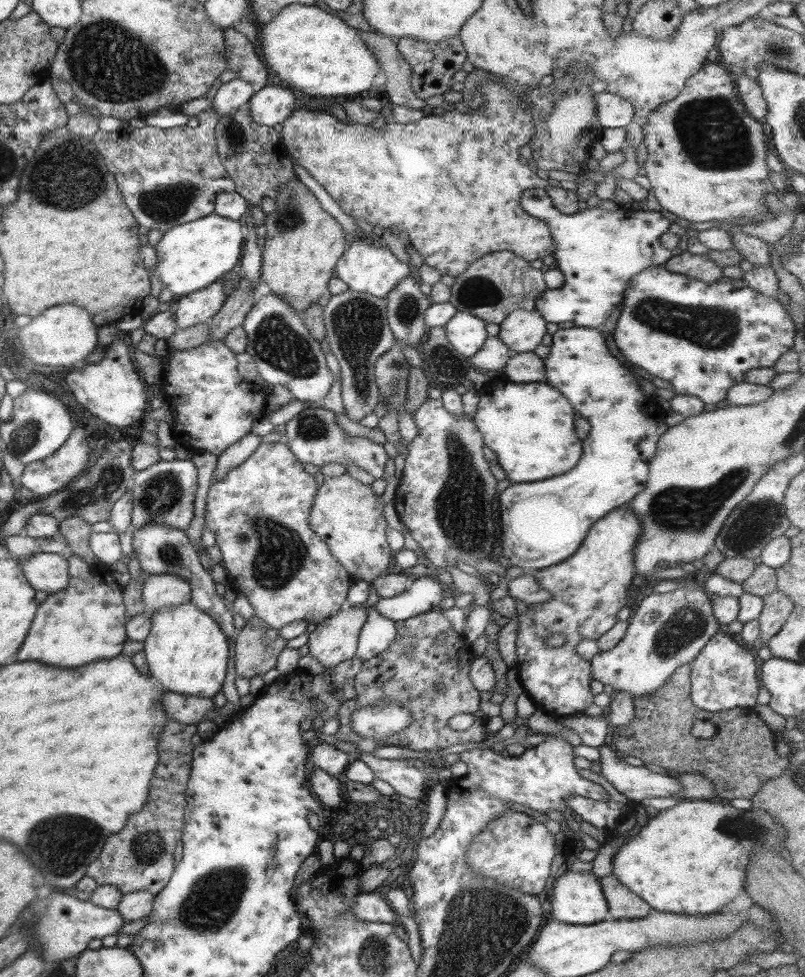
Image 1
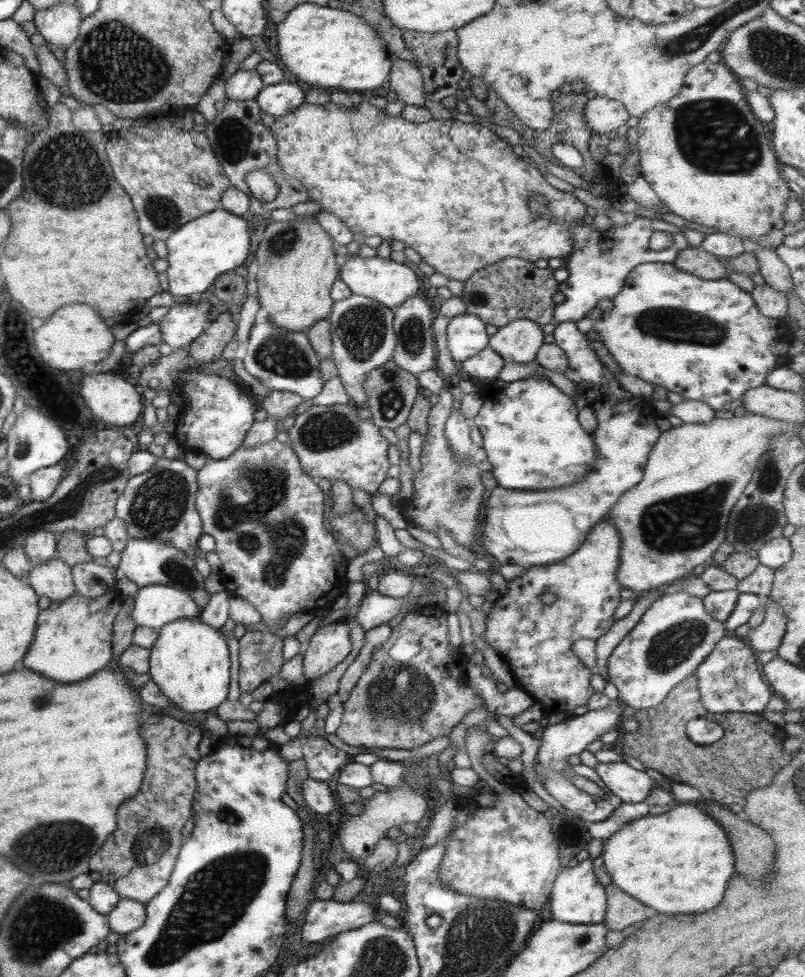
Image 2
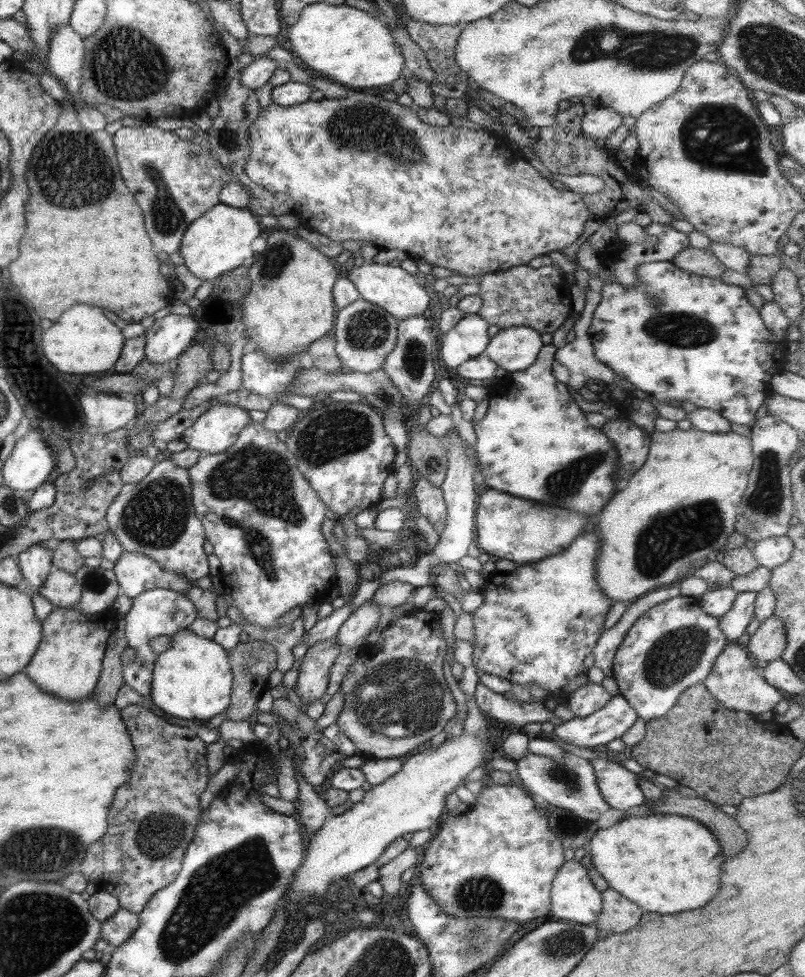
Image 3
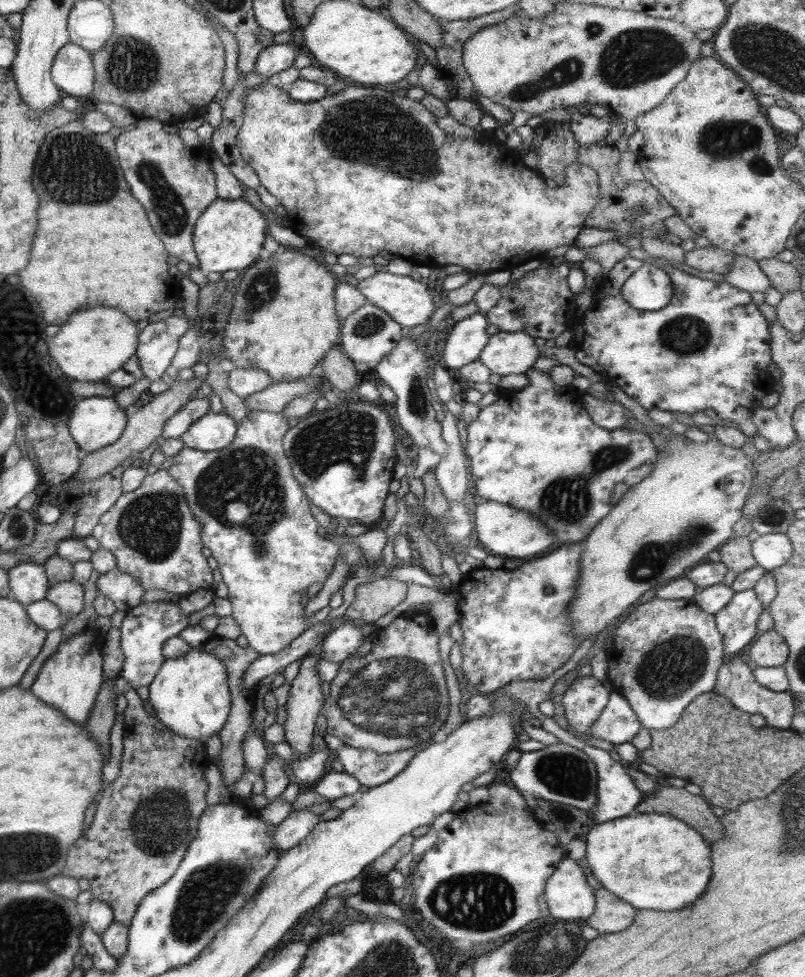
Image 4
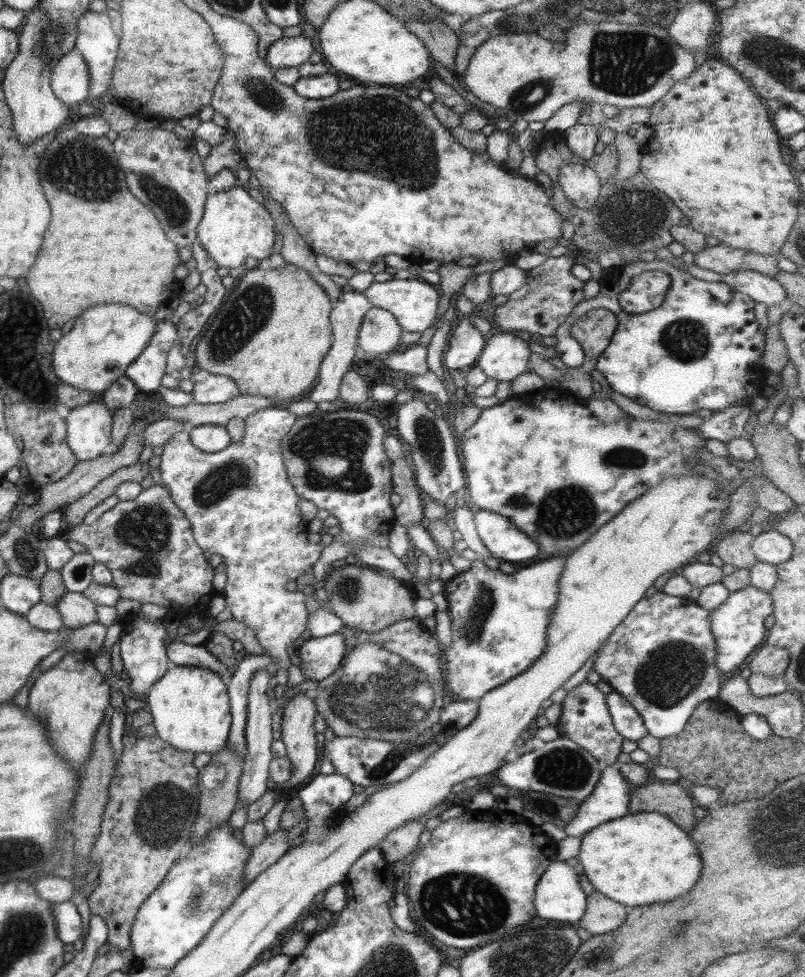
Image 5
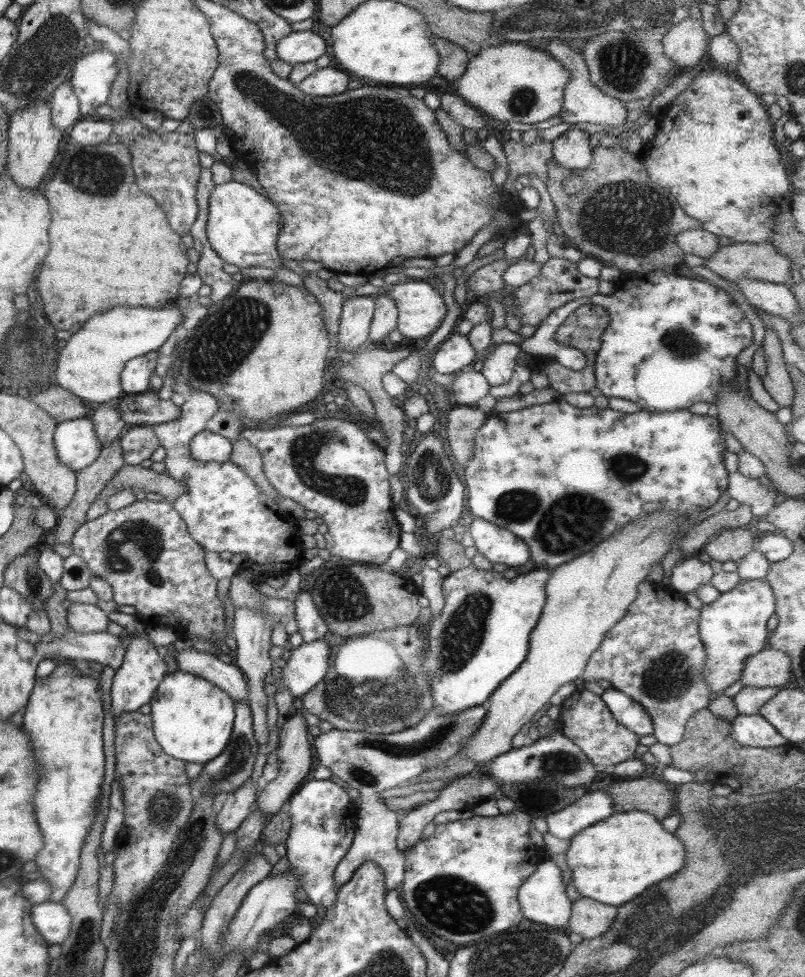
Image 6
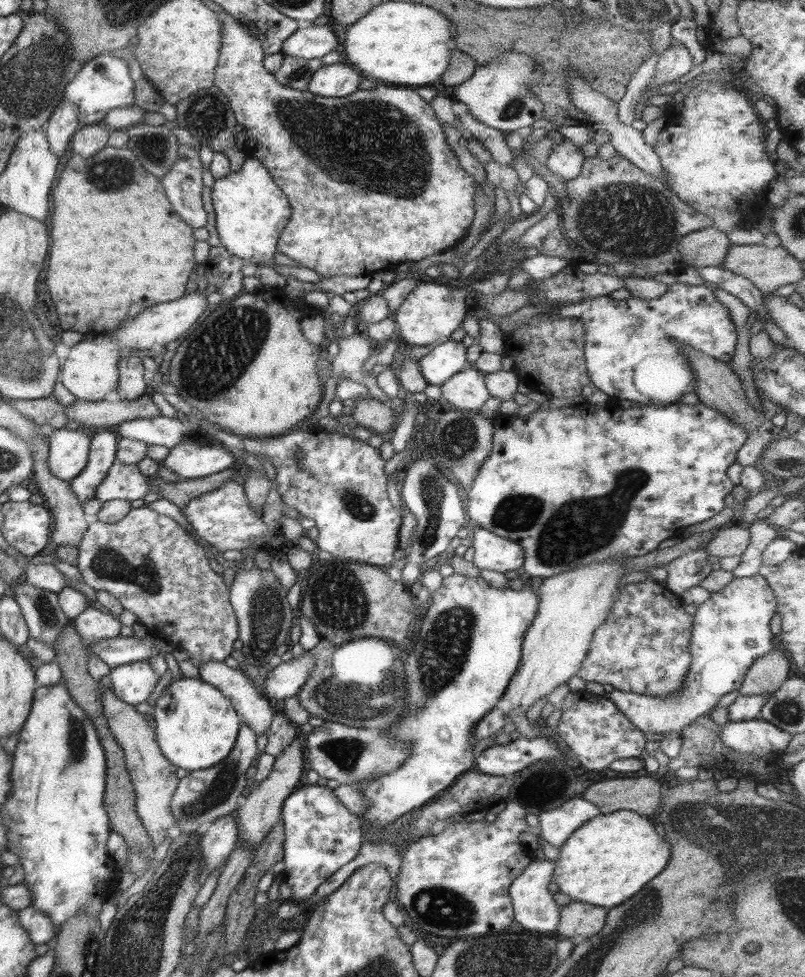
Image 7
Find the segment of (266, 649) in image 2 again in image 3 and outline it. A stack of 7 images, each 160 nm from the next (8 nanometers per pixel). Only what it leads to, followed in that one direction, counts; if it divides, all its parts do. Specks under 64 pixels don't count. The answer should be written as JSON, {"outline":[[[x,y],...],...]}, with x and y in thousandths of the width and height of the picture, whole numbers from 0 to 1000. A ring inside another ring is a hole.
{"outline":[[[308,655],[304,658],[296,657],[294,661],[282,669],[288,688],[288,700],[280,736],[299,738],[311,733],[322,711],[332,705],[334,690],[343,685],[343,665],[334,658]]]}

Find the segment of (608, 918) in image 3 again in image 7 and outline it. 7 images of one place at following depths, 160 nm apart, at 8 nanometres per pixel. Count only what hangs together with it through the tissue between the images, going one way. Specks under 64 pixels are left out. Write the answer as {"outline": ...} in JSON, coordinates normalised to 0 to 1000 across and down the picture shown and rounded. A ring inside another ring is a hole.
{"outline":[[[707,923],[696,929],[694,937],[689,952],[692,956],[704,960],[727,958],[729,961],[749,950],[754,930],[724,925],[724,923]]]}

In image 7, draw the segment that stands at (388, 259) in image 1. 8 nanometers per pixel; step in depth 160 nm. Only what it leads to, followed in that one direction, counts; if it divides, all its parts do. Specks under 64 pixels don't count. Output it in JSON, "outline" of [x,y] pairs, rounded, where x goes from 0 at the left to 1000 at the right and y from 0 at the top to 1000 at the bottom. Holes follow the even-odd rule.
{"outline":[[[522,288],[508,298],[486,324],[492,332],[492,344],[498,345],[513,356],[554,349],[579,322],[575,305],[576,299],[574,297]]]}

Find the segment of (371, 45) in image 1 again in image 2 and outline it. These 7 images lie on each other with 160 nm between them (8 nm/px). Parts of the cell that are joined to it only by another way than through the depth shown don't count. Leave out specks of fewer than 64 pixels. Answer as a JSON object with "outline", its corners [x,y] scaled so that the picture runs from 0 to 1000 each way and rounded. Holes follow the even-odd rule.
{"outline":[[[483,54],[486,72],[481,77],[483,91],[492,96],[492,102],[503,107],[525,110],[528,99],[525,98],[524,76],[517,72],[517,68],[503,63]]]}

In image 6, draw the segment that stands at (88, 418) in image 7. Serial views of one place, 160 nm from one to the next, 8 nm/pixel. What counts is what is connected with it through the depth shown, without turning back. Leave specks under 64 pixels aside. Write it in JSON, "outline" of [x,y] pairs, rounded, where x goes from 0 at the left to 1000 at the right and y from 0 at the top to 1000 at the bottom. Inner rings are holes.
{"outline":[[[183,400],[173,403],[153,403],[145,408],[145,422],[155,431],[158,437],[204,434],[212,430],[217,431],[225,420],[210,408],[200,409],[193,401]]]}

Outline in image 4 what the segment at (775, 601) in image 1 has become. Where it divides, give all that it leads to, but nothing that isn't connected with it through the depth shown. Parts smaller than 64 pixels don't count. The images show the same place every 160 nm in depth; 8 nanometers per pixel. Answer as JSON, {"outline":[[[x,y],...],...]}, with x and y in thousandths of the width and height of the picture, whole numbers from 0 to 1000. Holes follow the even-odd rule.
{"outline":[[[960,644],[944,650],[930,663],[929,672],[940,683],[968,682],[975,678],[979,661],[974,653]]]}

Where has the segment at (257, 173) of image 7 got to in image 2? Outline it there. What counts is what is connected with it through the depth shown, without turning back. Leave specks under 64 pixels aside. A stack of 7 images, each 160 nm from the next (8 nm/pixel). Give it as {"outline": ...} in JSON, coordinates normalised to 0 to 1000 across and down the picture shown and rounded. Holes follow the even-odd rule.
{"outline":[[[275,213],[226,229],[204,246],[207,254],[207,299],[215,303],[242,304],[250,301],[273,280],[299,271],[309,256],[311,240],[309,227]]]}

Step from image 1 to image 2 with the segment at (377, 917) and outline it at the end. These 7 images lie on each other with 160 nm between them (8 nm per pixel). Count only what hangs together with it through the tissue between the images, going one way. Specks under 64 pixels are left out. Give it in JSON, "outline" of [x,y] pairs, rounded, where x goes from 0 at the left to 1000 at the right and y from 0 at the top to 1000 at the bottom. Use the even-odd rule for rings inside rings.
{"outline":[[[389,921],[380,930],[374,948],[375,962],[400,964],[424,953],[439,952],[466,942],[470,932],[453,923]]]}

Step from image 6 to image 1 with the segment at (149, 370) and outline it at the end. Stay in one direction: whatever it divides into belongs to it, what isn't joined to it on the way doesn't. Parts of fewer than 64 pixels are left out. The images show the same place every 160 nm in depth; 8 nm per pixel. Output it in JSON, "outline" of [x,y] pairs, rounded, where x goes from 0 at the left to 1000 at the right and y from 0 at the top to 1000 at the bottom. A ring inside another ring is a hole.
{"outline":[[[272,285],[245,299],[230,301],[221,307],[216,318],[219,336],[232,336],[255,330],[275,315],[280,306]]]}

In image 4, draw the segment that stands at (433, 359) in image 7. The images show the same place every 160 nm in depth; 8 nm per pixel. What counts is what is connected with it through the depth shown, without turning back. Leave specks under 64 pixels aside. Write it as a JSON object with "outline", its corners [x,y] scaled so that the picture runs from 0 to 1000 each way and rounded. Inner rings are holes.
{"outline":[[[588,320],[579,323],[575,328],[568,329],[555,341],[550,354],[549,367],[554,377],[573,377],[576,373],[583,373],[593,367],[609,344],[602,341],[606,330],[601,320]]]}

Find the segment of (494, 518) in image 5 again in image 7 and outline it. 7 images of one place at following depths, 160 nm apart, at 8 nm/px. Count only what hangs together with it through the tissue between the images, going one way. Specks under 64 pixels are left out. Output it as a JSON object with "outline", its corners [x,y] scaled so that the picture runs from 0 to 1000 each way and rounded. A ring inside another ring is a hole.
{"outline":[[[595,540],[588,547],[588,563],[586,576],[594,582],[611,583],[619,586],[626,586],[632,583],[642,583],[648,579],[651,574],[650,563],[635,555],[620,549],[612,548]]]}

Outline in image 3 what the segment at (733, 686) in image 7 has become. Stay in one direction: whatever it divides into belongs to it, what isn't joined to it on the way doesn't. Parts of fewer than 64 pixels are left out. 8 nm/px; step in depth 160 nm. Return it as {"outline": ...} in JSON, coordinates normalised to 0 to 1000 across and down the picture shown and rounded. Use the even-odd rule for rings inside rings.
{"outline":[[[919,606],[912,612],[911,618],[904,625],[893,634],[893,643],[902,651],[903,657],[913,657],[930,636],[937,633],[937,614],[939,606]],[[766,710],[732,733],[713,733],[688,742],[684,755],[717,766],[737,767],[744,762],[753,763],[758,757],[770,755],[791,734],[781,720]]]}

